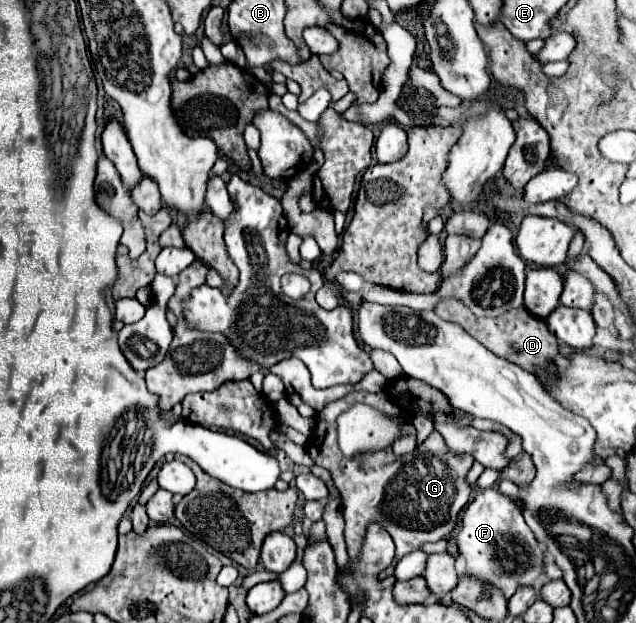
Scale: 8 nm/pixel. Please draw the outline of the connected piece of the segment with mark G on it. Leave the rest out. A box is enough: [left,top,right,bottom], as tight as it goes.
[306,392,474,580]

